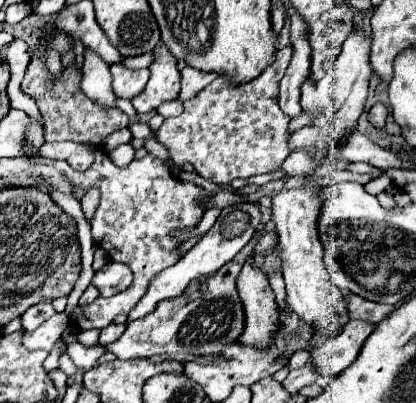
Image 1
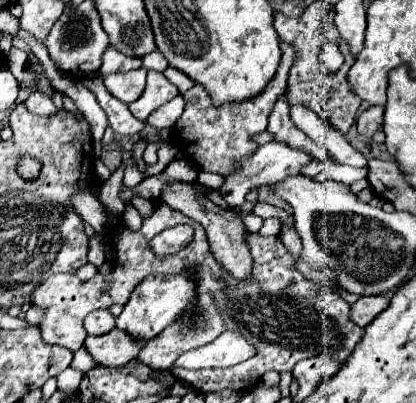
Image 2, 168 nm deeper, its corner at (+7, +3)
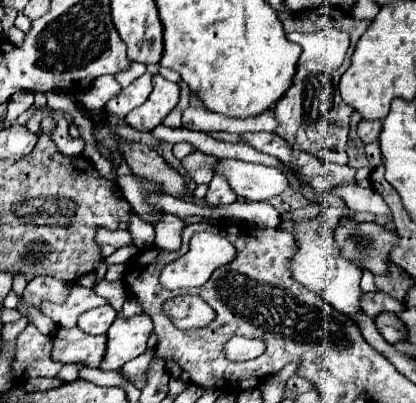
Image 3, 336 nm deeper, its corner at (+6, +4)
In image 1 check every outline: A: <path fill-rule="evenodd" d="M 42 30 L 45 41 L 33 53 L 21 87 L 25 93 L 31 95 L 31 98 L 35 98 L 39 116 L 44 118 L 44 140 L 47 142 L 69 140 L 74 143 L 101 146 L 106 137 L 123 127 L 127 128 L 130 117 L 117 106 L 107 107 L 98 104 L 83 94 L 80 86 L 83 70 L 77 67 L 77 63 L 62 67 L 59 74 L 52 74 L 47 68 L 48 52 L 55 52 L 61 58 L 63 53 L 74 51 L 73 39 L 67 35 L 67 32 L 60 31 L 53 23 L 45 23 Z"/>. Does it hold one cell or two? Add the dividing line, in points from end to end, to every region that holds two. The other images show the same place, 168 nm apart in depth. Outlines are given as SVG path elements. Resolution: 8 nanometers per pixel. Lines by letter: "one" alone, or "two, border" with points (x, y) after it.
A: one

